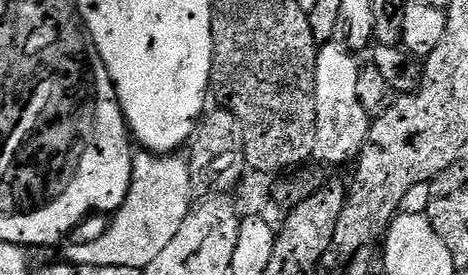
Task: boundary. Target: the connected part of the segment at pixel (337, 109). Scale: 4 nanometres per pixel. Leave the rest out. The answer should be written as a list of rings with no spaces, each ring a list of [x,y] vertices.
[[[338,42],[322,44],[315,56],[315,138],[314,158],[323,163],[347,163],[358,156],[367,140],[369,116],[357,97],[357,77],[361,66],[352,52]]]

